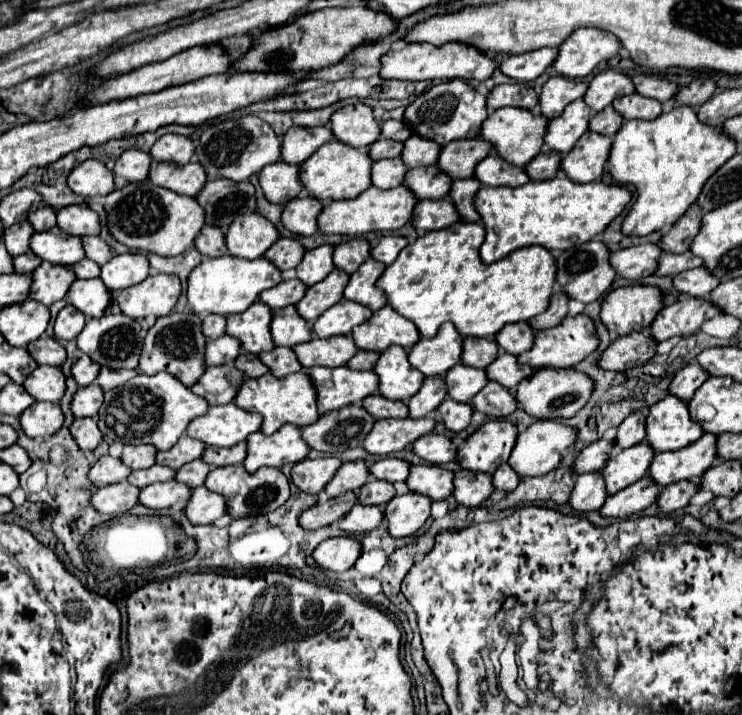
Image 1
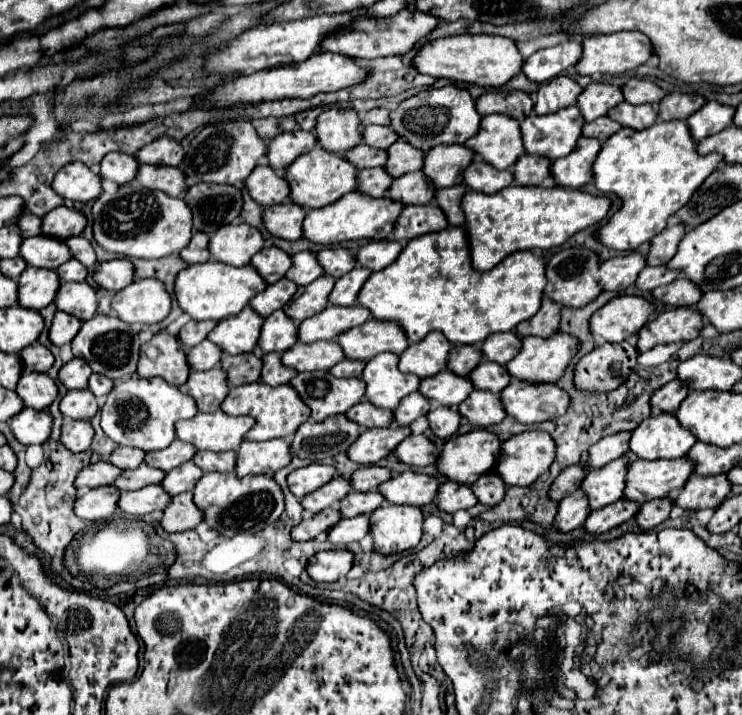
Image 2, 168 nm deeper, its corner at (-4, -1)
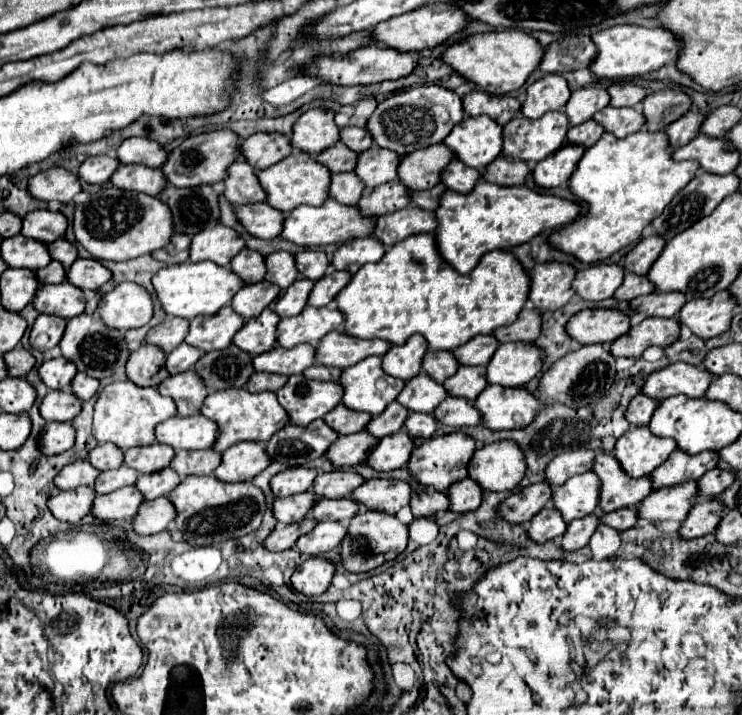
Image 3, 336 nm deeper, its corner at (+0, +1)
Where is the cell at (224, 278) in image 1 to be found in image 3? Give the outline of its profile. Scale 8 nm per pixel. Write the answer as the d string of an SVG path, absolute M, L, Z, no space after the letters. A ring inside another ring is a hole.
M184 262L162 268L156 278L152 278L154 290L158 300L162 302L162 308L168 316L180 316L186 320L192 320L196 316L212 316L220 308L232 302L232 296L246 286L246 282L234 274L230 268L216 266L214 262Z

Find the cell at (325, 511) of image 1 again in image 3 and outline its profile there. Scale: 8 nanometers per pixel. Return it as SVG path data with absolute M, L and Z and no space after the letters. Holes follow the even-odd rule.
M288 524L288 526L278 526L264 542L264 546L272 552L280 552L280 550L288 550L296 544L296 540L300 538L300 524Z

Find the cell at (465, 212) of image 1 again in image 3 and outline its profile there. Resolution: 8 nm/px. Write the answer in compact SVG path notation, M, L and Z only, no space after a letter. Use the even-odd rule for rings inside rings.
M440 182L440 184L436 184L432 190L412 192L412 200L414 200L420 208L434 212L434 210L440 206L440 196L444 194L444 190L446 190L446 186Z

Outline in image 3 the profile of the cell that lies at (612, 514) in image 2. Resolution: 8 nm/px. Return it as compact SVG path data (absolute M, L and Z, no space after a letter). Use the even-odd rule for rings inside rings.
M588 514L584 518L576 518L568 524L568 530L564 532L562 538L562 548L564 550L580 550L588 544L590 536L594 534L594 530L600 526L600 516L598 514Z

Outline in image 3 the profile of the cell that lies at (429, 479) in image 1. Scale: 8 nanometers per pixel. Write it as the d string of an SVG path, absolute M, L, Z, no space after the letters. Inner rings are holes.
M372 478L366 480L364 486L358 486L352 492L352 498L366 508L380 510L380 512L398 512L402 506L410 504L412 488L404 480L396 478Z

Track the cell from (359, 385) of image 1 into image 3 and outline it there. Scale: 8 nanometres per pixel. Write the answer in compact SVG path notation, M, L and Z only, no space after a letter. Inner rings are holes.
M294 374L276 392L278 402L288 410L290 420L298 426L308 426L316 418L324 418L336 408L344 396L340 382L310 380L304 374Z

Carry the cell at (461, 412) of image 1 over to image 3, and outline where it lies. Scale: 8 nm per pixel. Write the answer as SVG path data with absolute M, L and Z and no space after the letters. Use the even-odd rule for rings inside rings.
M410 412L408 420L404 422L406 432L414 438L430 438L436 432L436 426L438 426L436 418L424 412Z

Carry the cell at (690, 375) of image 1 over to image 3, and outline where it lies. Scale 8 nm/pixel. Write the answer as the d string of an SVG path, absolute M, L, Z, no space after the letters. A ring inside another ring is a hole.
M638 394L638 396L630 402L630 406L628 406L628 410L626 410L626 420L628 420L630 424L644 426L644 424L650 422L650 418L652 418L652 414L654 414L654 410L656 410L658 404L660 404L658 398L648 398L646 394Z

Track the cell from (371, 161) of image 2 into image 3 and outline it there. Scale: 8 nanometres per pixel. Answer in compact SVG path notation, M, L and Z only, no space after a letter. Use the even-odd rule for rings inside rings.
M338 142L336 146L318 154L316 160L326 164L332 172L352 172L358 162L358 152L352 152L346 144Z

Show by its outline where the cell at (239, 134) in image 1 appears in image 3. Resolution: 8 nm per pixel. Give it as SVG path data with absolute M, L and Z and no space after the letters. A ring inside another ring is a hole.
M228 128L202 132L198 136L188 136L170 156L168 162L162 166L166 180L174 186L202 186L202 184L216 184L222 182L228 174L228 168L240 158L242 140Z

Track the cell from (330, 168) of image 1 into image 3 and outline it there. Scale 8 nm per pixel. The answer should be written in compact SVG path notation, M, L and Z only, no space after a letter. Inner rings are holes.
M294 150L284 160L258 172L258 180L268 194L266 202L270 206L274 206L276 210L282 210L284 214L292 212L300 204L312 204L312 206L324 204L328 200L328 192L330 192L330 176L332 176L332 172L328 166L320 164L316 158L312 158L310 154L304 154L302 150Z

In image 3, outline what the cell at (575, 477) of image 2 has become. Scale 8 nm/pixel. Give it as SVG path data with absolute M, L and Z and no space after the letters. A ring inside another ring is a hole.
M538 482L506 498L500 504L500 516L508 522L526 524L550 502L552 502L552 486L548 482Z

